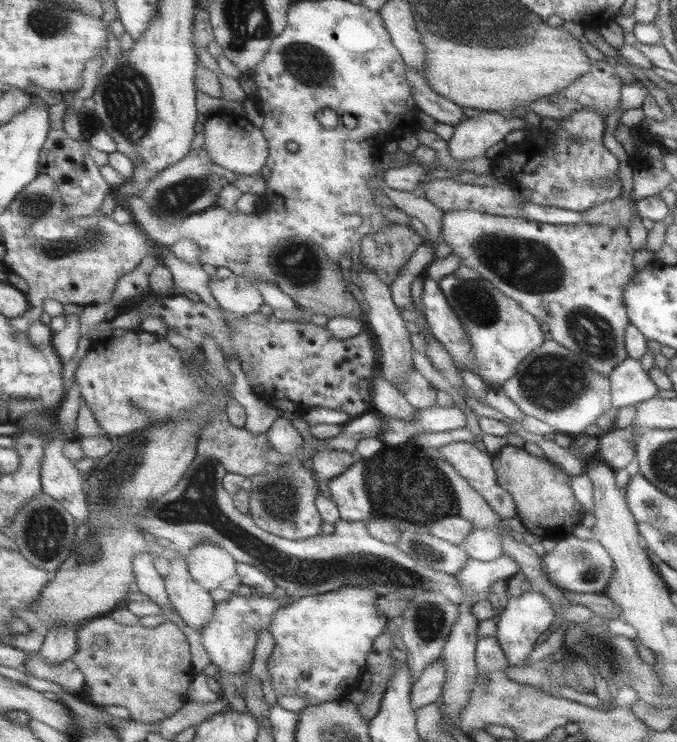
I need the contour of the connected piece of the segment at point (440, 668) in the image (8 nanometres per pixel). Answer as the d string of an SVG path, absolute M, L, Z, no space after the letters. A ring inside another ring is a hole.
M441 656L435 662L431 662L423 671L421 679L415 683L412 693L412 706L417 711L427 704L436 703L444 692L447 682L447 670L445 670L445 658Z

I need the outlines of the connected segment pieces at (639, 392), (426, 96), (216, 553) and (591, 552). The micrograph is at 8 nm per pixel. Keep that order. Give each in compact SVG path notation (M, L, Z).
M624 358L615 369L608 374L611 383L612 404L609 408L620 409L631 407L642 400L647 400L648 395L654 396L658 391L651 384L650 377L641 369L639 360Z
M407 67L406 78L409 85L413 87L415 102L419 104L422 112L454 128L467 119L463 114L463 106L437 92L424 74Z
M201 544L189 551L189 569L195 581L207 590L222 588L237 592L241 588L238 561L217 544Z
M572 534L557 541L556 547L543 556L542 562L551 582L568 592L601 594L614 571L609 554L599 542L594 539L577 538Z

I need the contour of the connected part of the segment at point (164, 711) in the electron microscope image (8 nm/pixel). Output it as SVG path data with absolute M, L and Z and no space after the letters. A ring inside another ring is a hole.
M104 614L79 627L79 650L72 660L85 674L87 688L85 699L98 706L125 706L131 712L131 720L141 723L162 721L179 712L189 703L189 686L195 675L191 646L185 632L165 620L155 627L123 625L115 622L109 614ZM104 638L104 645L97 644L97 640Z

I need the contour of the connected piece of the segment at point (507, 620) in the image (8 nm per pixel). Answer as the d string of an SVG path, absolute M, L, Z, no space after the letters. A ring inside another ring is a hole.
M536 589L523 592L521 596L513 597L507 604L503 605L500 620L497 622L496 635L501 642L501 648L507 654L507 664L513 669L524 667L527 664L525 660L529 658L529 654L537 646L537 640L541 638L541 634L545 630L551 628L556 616L557 613L553 610L553 602L543 592Z

